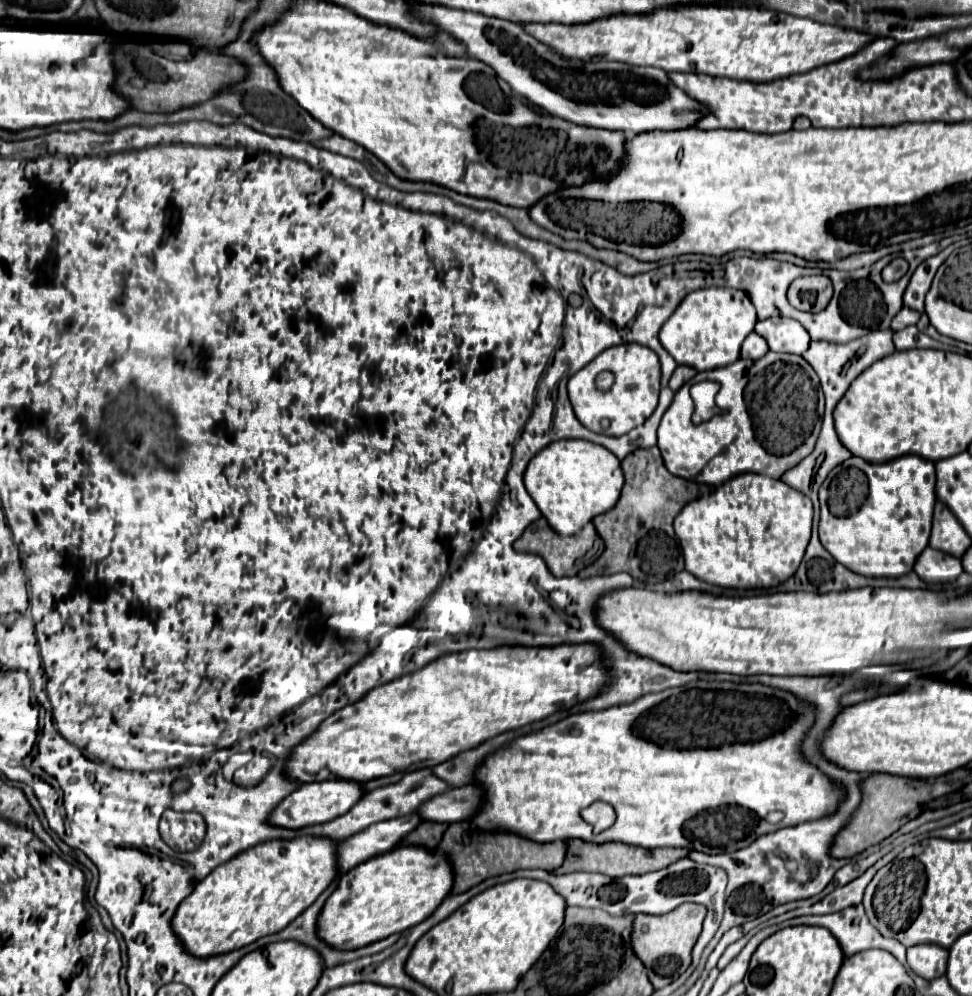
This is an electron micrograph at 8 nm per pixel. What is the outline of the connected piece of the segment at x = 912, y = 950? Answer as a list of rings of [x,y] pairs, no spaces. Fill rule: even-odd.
[[[916,944],[908,948],[908,966],[916,976],[924,980],[944,976],[946,962],[948,962],[948,950],[936,944]]]

